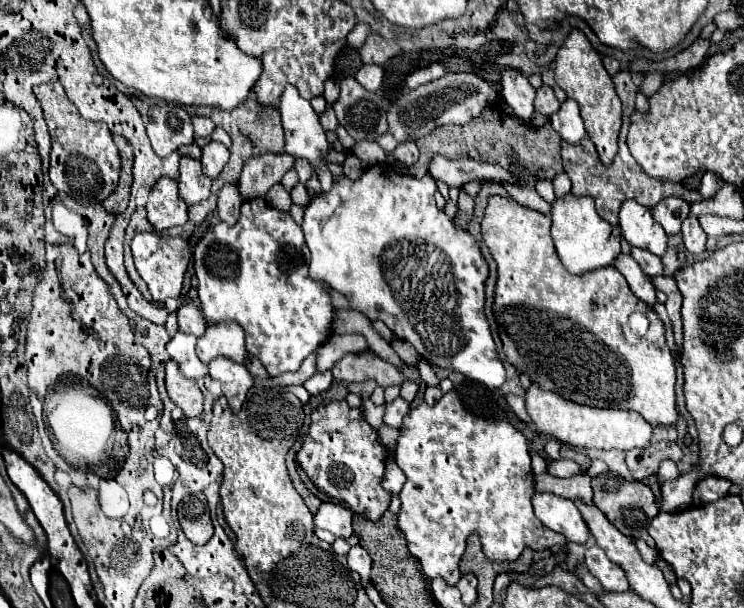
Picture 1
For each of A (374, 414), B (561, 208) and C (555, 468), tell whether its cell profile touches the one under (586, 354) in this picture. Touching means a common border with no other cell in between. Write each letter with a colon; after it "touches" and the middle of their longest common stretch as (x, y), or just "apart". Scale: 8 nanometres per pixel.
A: apart
B: touches (561, 261)
C: apart

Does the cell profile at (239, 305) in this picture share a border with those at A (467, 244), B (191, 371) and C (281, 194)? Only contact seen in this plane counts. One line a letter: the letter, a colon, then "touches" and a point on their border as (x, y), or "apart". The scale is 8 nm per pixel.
A: touches (310, 260)
B: apart
C: touches (275, 206)

